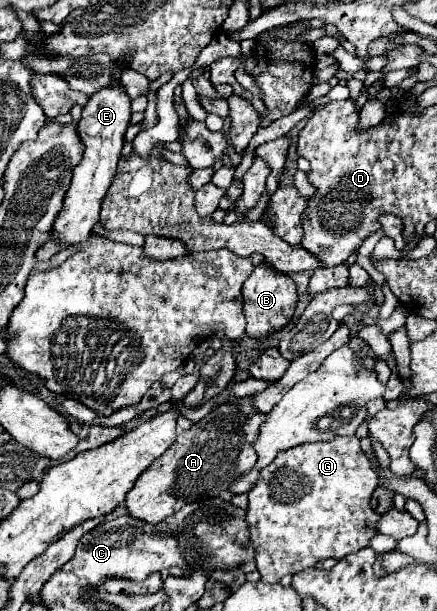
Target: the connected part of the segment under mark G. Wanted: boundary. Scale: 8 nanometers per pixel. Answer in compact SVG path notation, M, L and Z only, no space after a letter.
M333 437L331 441L303 443L285 451L279 451L271 465L263 467L255 487L249 491L247 525L251 541L255 545L257 571L267 583L277 583L283 575L293 575L327 557L341 559L367 547L369 539L377 533L379 515L371 507L371 495L377 487L377 475L371 469L367 455L359 447L359 439Z

